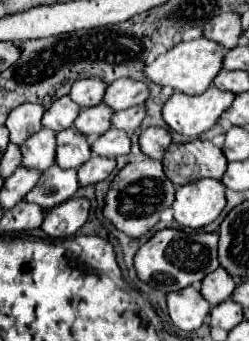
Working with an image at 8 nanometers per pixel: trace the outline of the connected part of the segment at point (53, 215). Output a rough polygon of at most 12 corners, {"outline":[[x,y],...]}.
{"outline":[[88,198],[48,210],[40,228],[70,238],[88,220]]}

